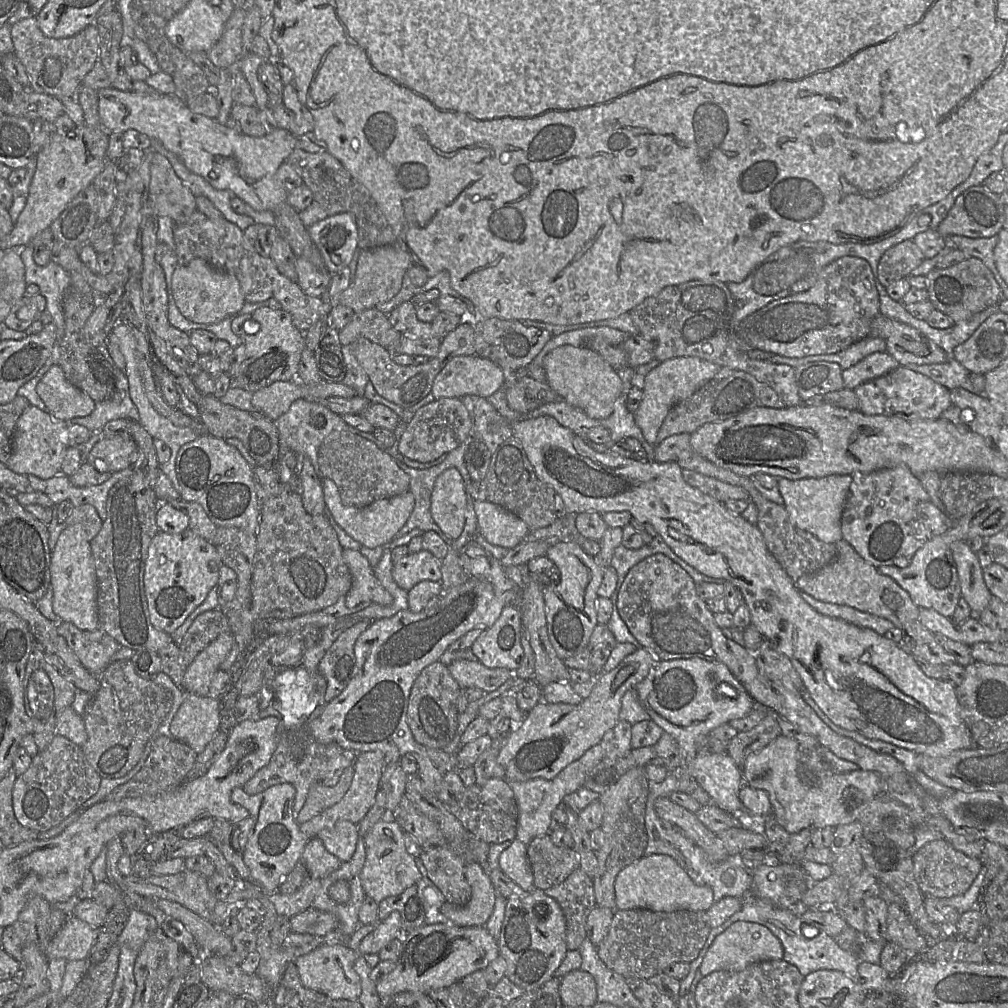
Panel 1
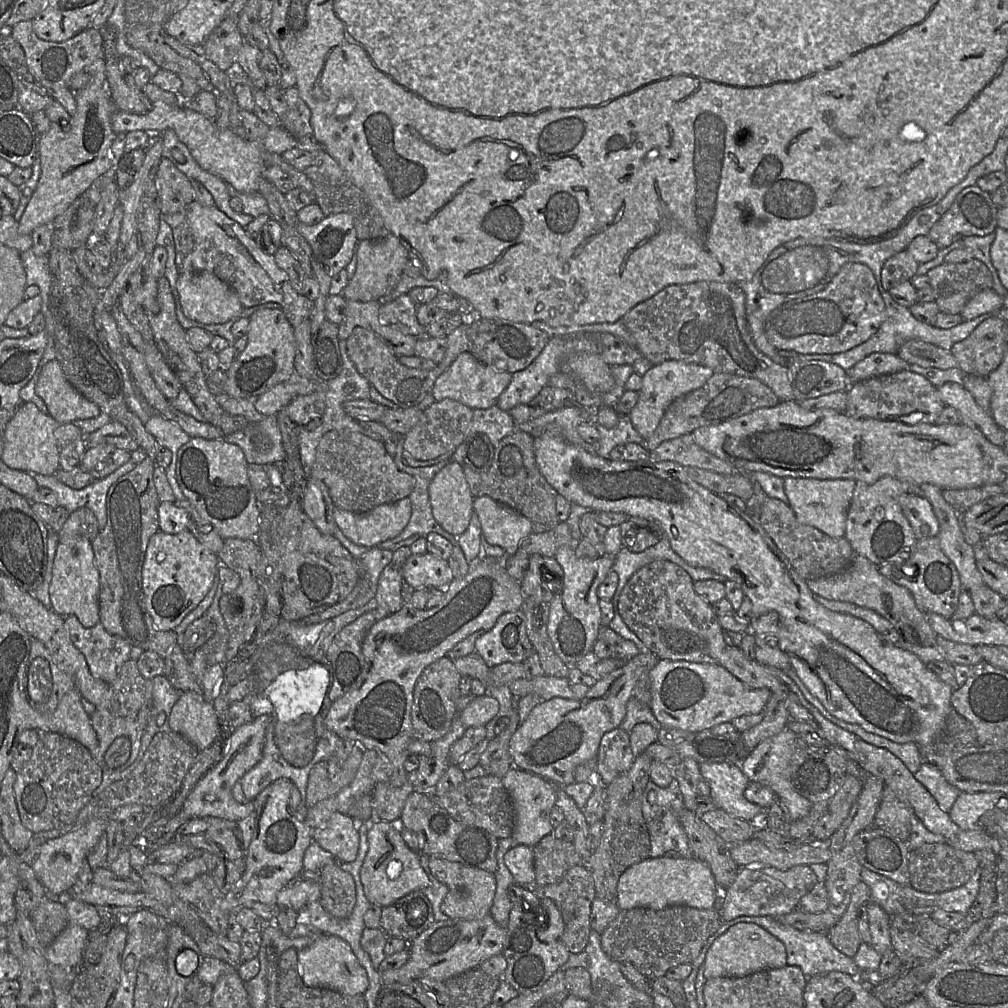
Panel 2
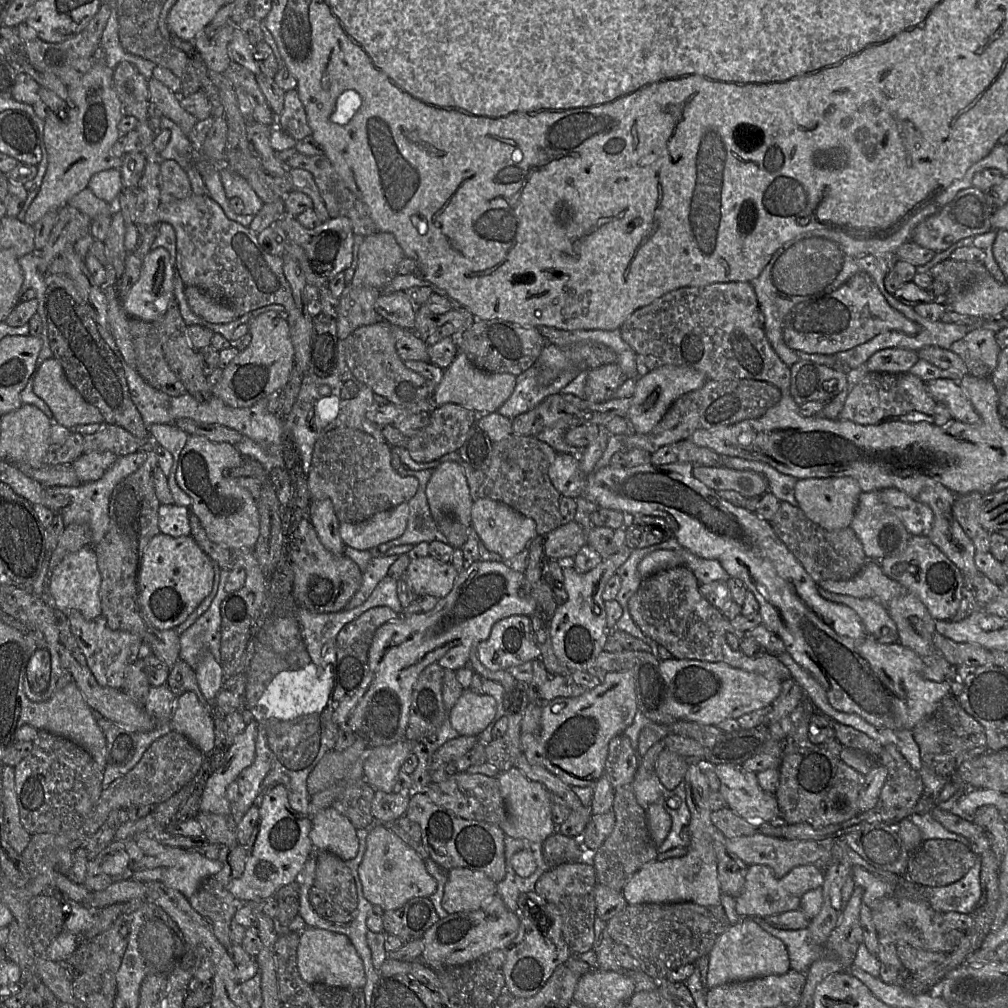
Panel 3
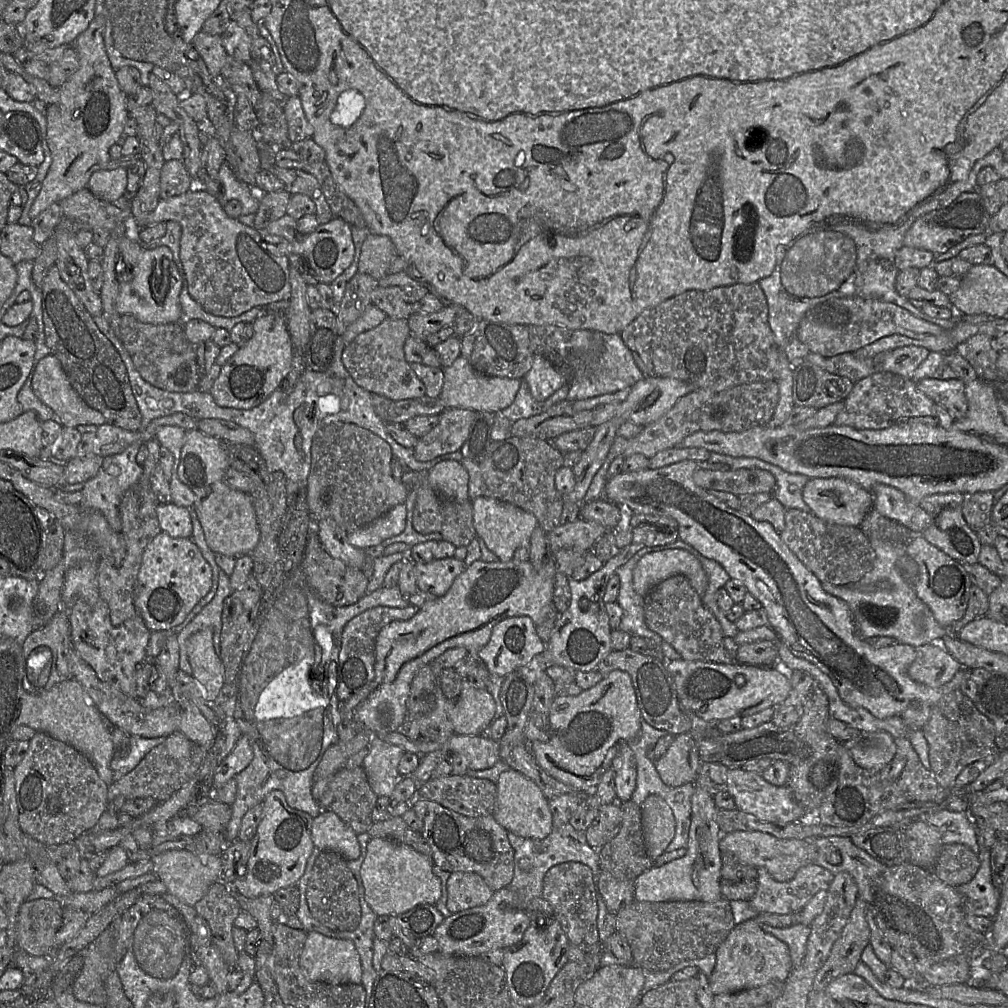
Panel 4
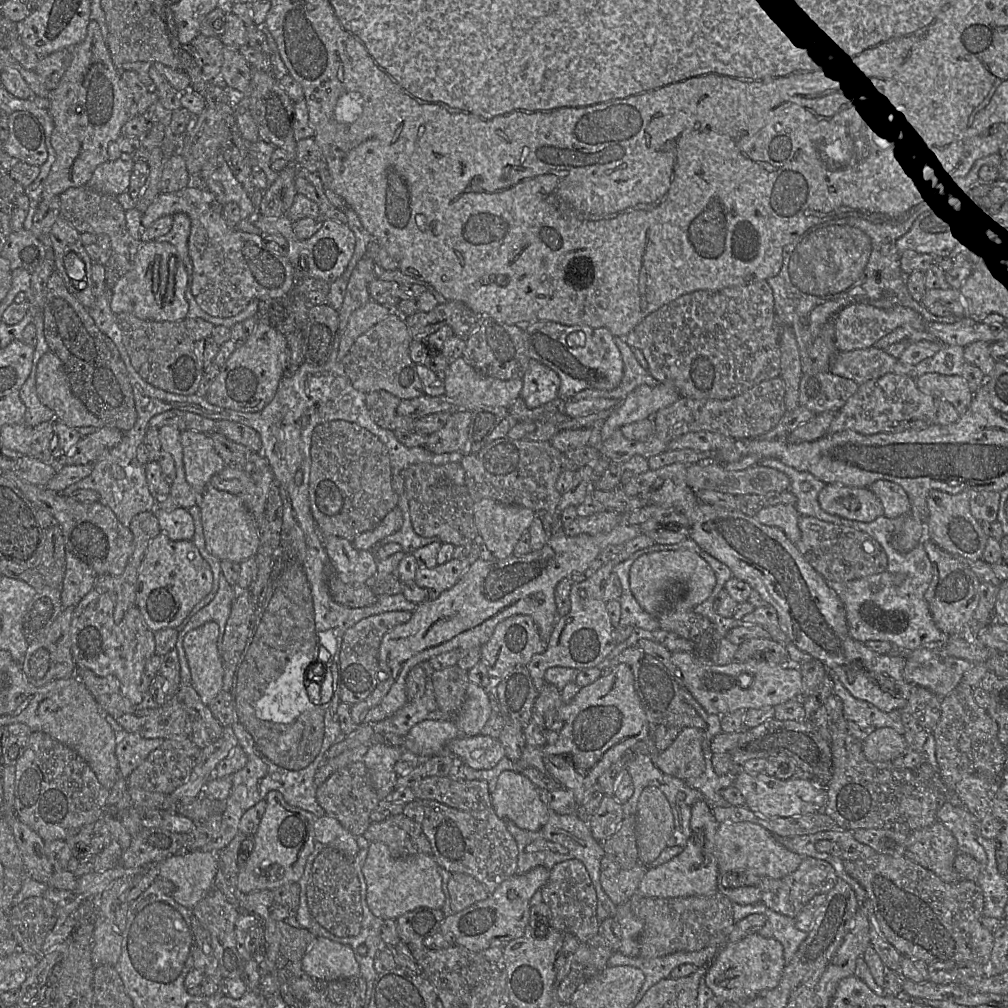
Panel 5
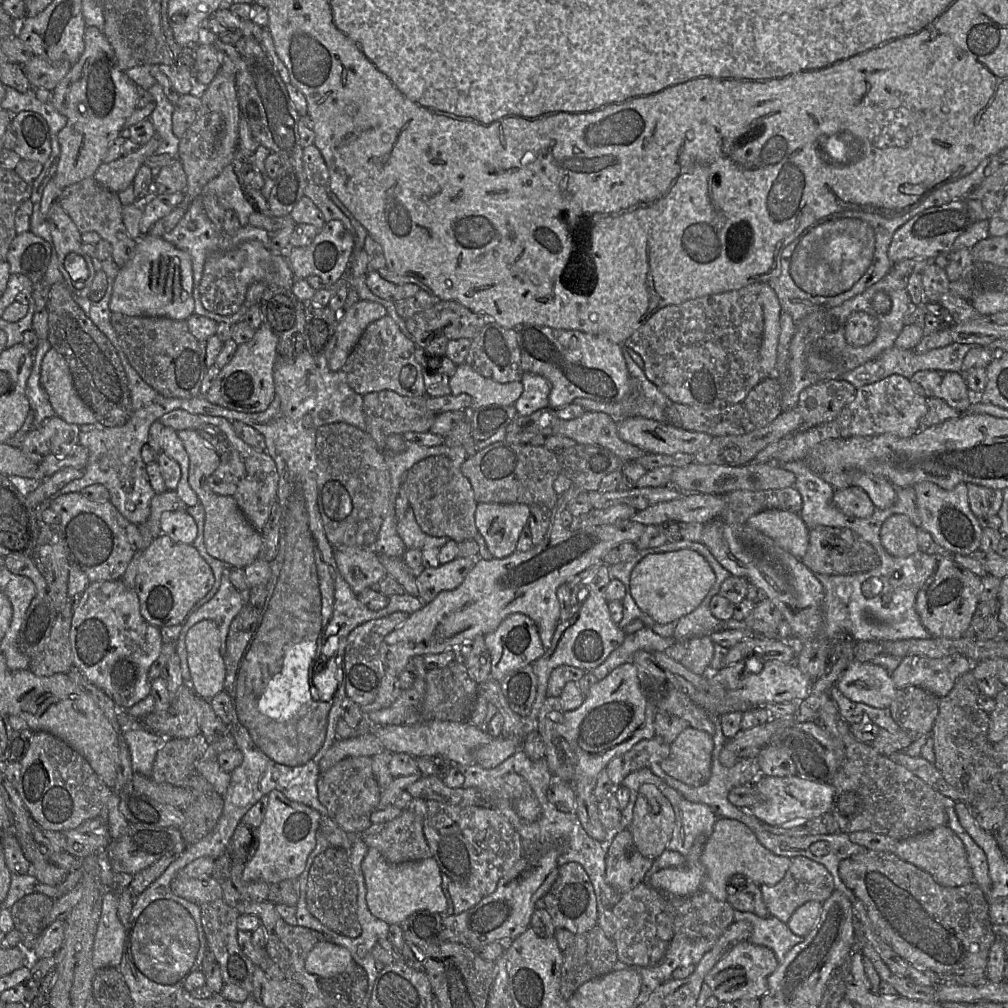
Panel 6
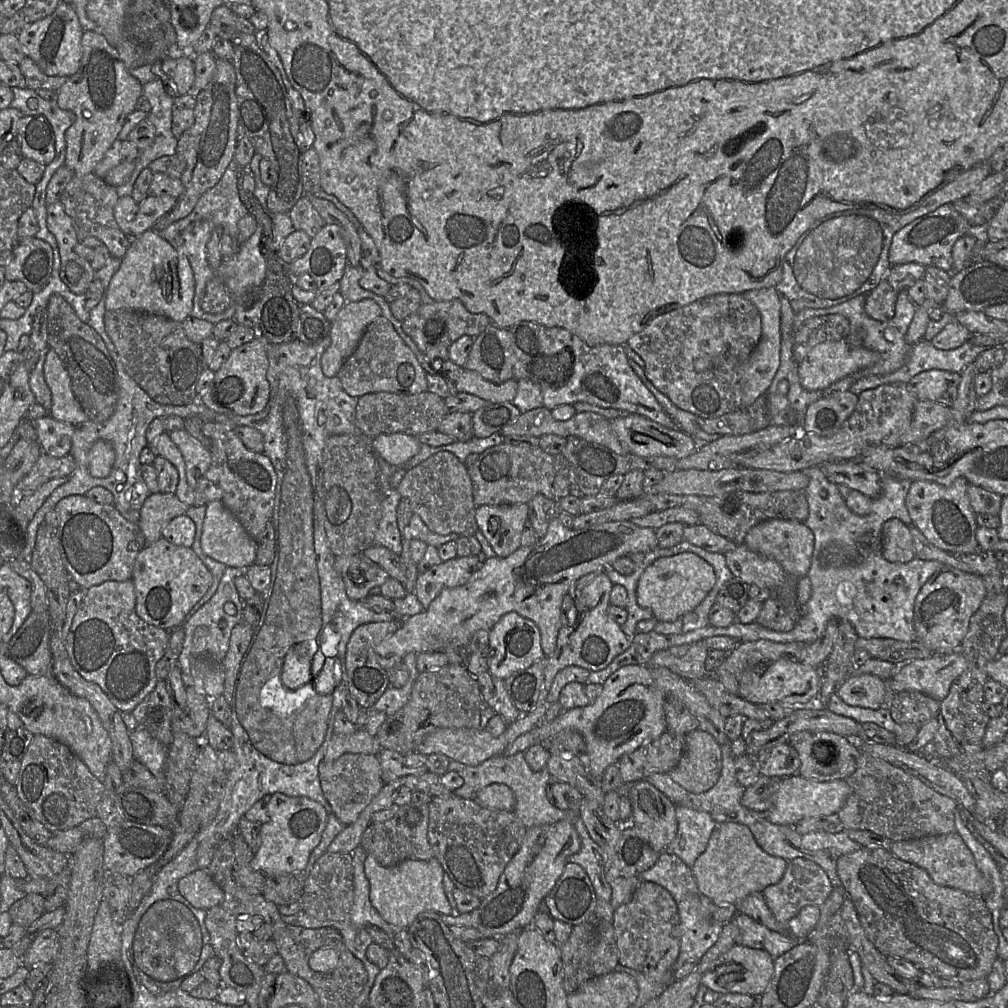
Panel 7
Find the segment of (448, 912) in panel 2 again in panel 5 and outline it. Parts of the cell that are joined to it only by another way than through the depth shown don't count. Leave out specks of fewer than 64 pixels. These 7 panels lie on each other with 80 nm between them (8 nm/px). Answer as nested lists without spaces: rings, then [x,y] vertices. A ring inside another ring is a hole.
[[[453,873],[448,882],[451,909],[458,913],[476,902],[485,900],[490,894],[476,878],[464,873]]]

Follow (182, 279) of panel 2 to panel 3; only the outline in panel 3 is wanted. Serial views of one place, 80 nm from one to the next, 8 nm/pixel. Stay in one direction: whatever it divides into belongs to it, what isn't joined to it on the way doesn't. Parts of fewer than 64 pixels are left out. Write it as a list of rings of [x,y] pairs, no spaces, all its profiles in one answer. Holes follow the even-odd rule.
[[[186,286],[184,292],[191,310],[206,321],[221,324],[236,319],[235,311],[228,304],[212,298],[201,289]]]

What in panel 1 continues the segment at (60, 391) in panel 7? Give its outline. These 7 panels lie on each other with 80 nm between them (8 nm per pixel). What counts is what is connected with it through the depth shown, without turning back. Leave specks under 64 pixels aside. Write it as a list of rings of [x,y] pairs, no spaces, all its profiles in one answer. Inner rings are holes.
[[[60,364],[52,365],[36,385],[36,392],[52,416],[70,421],[90,415],[96,402],[84,391],[72,385]]]

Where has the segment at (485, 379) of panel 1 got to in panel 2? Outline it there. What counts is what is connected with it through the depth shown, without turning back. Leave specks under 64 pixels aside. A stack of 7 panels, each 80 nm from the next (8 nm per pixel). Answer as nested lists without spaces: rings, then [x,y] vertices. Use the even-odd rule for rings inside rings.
[[[464,352],[435,381],[432,396],[436,402],[452,399],[471,409],[487,409],[497,404],[511,379],[512,374],[509,372],[495,370],[479,362],[471,353]]]

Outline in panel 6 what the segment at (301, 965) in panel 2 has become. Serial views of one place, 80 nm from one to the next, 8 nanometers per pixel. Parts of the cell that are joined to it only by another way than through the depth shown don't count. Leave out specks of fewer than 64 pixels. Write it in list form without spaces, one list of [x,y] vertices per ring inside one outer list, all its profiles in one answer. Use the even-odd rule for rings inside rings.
[[[325,940],[312,948],[304,965],[307,972],[329,978],[346,970],[352,970],[355,964],[347,948]]]

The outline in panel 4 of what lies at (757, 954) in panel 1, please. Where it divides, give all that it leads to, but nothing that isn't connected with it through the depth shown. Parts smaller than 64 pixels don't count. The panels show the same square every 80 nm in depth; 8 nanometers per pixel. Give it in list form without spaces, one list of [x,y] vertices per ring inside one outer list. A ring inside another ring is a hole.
[[[755,919],[735,925],[715,951],[716,963],[708,977],[713,995],[752,989],[773,982],[785,982],[793,969],[787,945],[761,929]]]

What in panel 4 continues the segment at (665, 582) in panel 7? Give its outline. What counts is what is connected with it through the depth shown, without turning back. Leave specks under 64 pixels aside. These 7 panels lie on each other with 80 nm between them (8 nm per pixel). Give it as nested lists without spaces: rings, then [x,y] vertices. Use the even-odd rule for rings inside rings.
[[[678,548],[645,554],[634,567],[633,588],[645,597],[659,583],[675,575],[684,575],[698,595],[705,594],[708,579],[701,562]]]

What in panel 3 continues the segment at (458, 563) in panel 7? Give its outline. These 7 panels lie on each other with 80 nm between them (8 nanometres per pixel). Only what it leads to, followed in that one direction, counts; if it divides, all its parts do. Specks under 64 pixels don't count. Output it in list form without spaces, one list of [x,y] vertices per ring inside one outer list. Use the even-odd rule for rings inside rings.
[[[431,556],[412,559],[406,569],[407,583],[417,596],[445,597],[452,589],[459,572],[451,562],[441,562]]]

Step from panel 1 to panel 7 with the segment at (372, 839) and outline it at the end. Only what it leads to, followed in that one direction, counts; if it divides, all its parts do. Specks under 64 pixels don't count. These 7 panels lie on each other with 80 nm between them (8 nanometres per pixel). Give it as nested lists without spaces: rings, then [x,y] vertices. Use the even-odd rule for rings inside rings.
[[[368,854],[364,871],[370,884],[369,899],[372,906],[390,925],[406,929],[422,912],[454,915],[443,888],[443,870],[437,858],[429,860],[404,860],[394,866],[385,867]]]

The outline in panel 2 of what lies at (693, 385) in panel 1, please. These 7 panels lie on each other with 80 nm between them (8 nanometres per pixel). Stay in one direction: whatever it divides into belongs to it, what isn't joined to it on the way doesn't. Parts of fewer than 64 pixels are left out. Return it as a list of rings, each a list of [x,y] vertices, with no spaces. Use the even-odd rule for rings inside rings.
[[[667,360],[649,369],[642,377],[638,401],[629,413],[632,425],[639,435],[645,440],[650,438],[668,406],[678,397],[701,388],[714,373],[711,368],[680,360]]]

